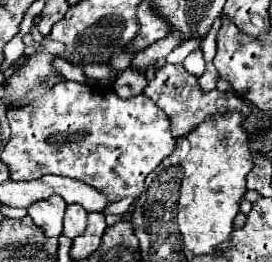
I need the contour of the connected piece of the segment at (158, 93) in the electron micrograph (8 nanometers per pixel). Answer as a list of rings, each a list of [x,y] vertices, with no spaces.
[[[166,62],[162,68],[158,68],[156,74],[154,74],[154,78],[144,88],[144,94],[158,108],[162,108],[166,112],[166,116],[170,118],[170,132],[172,132],[174,138],[188,136],[206,118],[222,116],[222,114],[228,114],[230,110],[238,110],[242,114],[242,120],[246,120],[248,116],[252,116],[252,106],[248,106],[248,102],[244,98],[240,98],[234,92],[220,92],[220,90],[204,92],[200,88],[200,84],[198,84],[198,76],[186,72],[182,64],[168,64]]]

